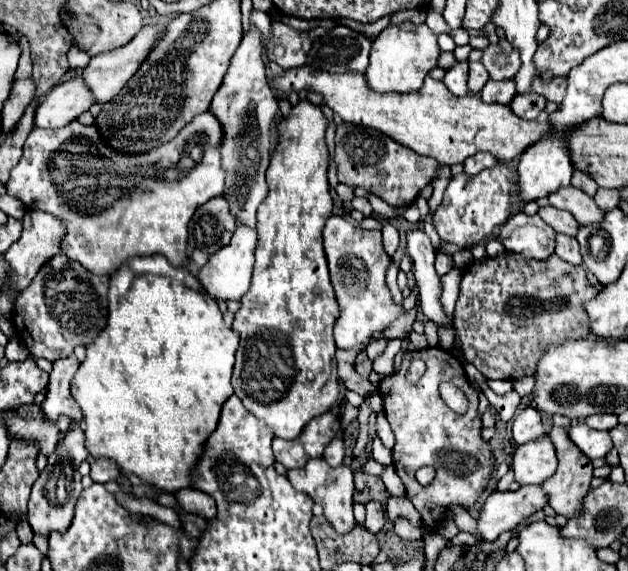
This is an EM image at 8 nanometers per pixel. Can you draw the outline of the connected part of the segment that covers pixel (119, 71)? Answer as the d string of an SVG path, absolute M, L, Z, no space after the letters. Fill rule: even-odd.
M147 25L141 29L141 33L131 41L127 43L125 47L121 49L115 49L115 51L109 51L109 53L101 53L97 57L93 57L89 61L89 65L83 69L81 73L81 79L83 83L87 85L87 89L91 91L95 103L109 103L109 99L113 99L117 95L117 91L121 91L121 87L129 81L129 77L133 77L133 73L139 69L139 65L143 63L145 55L149 53L151 45L155 43L155 37L157 33L163 31L163 25Z

